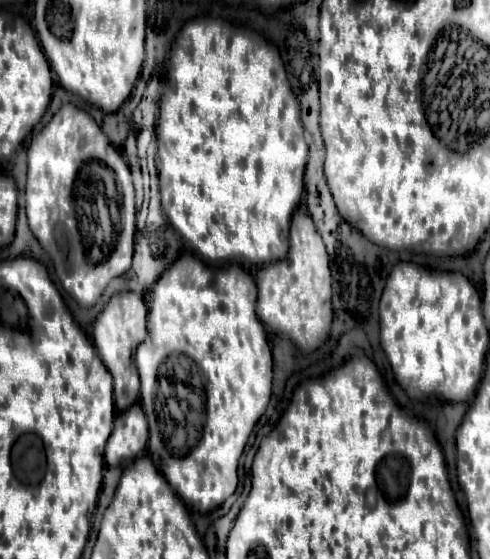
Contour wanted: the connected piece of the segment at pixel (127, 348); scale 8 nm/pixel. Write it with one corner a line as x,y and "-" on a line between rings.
122,293
110,299
110,303
104,307
104,311
98,315
94,323
94,331
92,331
94,347
104,367
114,379
114,401
118,411
126,411
130,405
138,403
140,379
134,365
134,353
136,353
136,347
146,337
146,313
148,309
142,297
138,297
136,293

